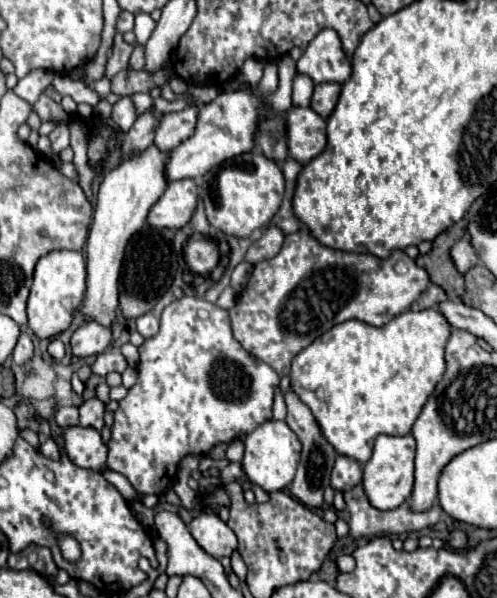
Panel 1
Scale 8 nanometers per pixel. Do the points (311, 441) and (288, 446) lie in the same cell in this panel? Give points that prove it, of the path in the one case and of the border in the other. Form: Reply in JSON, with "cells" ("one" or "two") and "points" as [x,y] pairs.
{"cells":"two","points":[[285,421],[290,430],[298,437],[301,444],[301,460],[298,464],[296,475],[288,487],[288,491]]}

